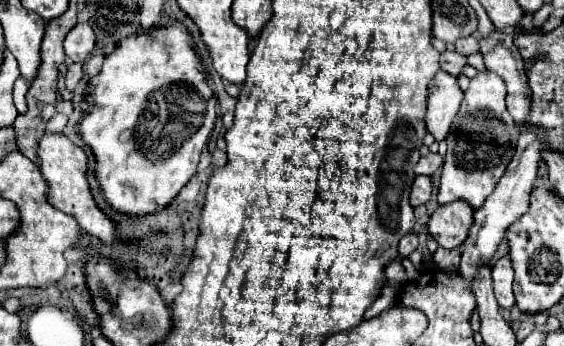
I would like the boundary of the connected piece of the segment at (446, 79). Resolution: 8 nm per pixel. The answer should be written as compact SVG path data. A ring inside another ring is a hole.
M438 72L428 86L428 110L426 110L426 130L436 138L436 142L448 136L450 124L458 114L462 102L462 90L458 80L448 72Z

